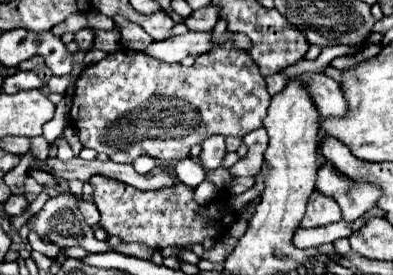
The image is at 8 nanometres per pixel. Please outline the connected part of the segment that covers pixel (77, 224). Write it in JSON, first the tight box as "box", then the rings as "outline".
{"box":[28,192,108,252],"outline":[[[64,192],[48,198],[44,208],[36,214],[36,220],[28,224],[38,232],[38,236],[48,236],[52,244],[60,248],[82,246],[88,252],[106,252],[108,242],[94,238],[92,228],[84,222],[78,210],[78,196],[74,192]]]}

